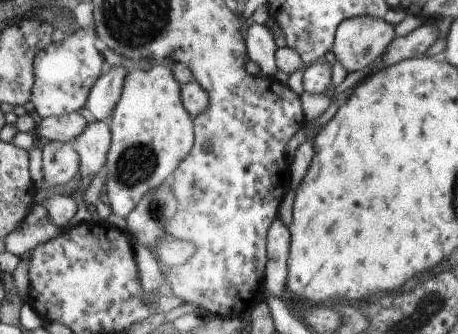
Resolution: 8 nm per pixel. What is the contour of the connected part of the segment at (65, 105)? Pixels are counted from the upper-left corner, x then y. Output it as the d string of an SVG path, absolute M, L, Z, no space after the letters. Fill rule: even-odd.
M94 22L94 32L80 28L66 40L46 47L36 58L32 103L36 114L42 118L77 113L86 107L93 86L106 69L104 56L100 54L99 36Z

